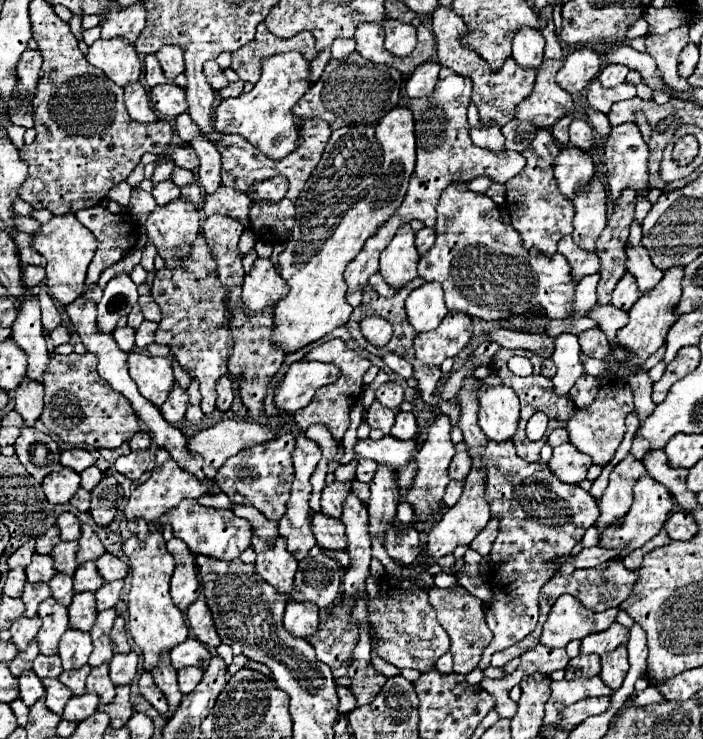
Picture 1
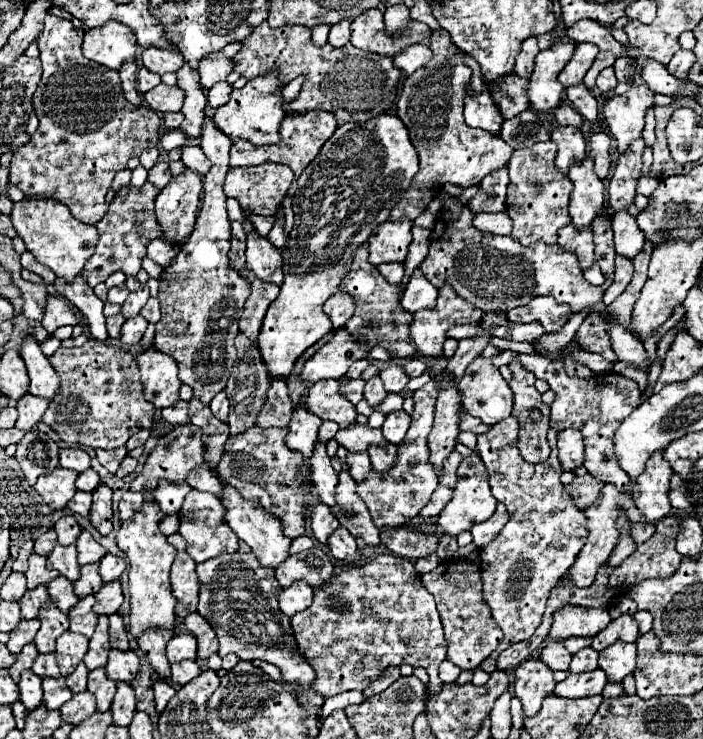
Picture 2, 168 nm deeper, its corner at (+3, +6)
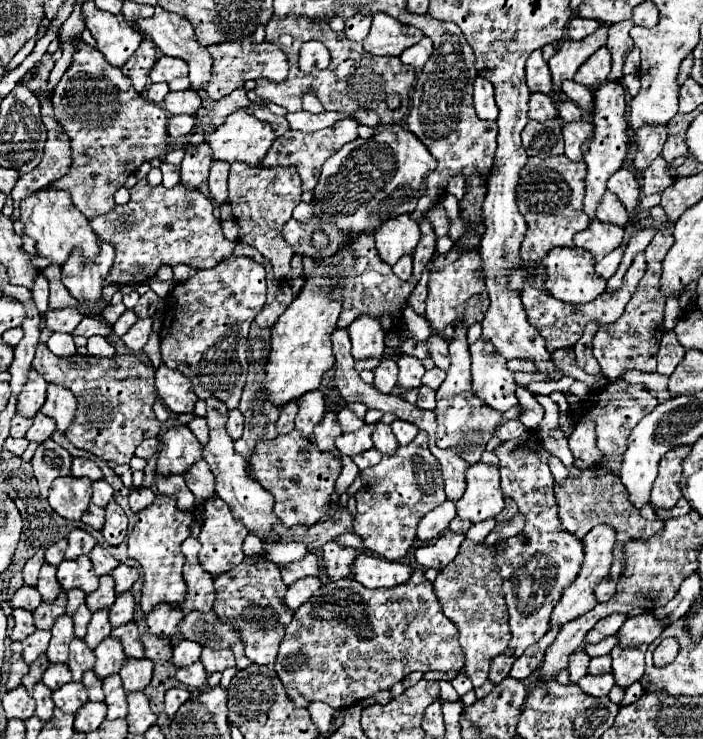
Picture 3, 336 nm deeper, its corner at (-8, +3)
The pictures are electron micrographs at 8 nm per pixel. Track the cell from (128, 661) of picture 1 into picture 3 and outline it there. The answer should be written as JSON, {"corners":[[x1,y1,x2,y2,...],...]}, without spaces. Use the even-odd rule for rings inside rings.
{"corners":[[126,659,120,671,124,689,144,691,152,679,152,661,150,659]]}

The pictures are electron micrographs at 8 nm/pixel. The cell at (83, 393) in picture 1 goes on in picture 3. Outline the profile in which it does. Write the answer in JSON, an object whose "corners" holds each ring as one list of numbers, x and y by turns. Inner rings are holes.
{"corners":[[38,343,32,369,36,369,46,383,66,387,78,399,76,421,72,421,68,433,64,433,74,447,90,451,98,459,124,465,130,463,134,449,144,439,160,433,160,421,152,411,156,399,156,371,152,365,142,363,136,355,114,355,110,359,90,355,56,357,50,353,46,343]]}

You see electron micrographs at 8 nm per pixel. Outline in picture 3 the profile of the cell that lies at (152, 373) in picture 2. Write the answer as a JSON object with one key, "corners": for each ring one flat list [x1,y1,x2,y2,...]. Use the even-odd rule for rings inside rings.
{"corners":[[166,365,156,371,156,393,172,413,192,413,198,401,188,377]]}

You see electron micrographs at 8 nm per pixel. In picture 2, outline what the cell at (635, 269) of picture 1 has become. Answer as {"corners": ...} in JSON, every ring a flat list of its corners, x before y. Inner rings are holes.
{"corners":[[621,210,613,216,613,232,615,232,615,250,625,258,635,258,645,244,645,236,641,234,633,216,627,210]]}

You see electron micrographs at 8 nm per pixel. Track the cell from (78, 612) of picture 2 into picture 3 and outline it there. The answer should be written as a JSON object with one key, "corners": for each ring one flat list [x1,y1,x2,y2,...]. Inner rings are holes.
{"corners":[[108,611,94,613,88,623,88,633,86,633,84,641,90,649,96,649,100,645,100,641,104,641,110,635,110,631,112,631,112,625,108,623]]}

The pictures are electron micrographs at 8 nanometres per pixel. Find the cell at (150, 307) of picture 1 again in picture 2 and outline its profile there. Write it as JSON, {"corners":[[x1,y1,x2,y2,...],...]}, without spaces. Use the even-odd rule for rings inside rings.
{"corners":[[149,298,147,304,143,306,143,310,141,310,139,314,145,316,147,322,151,322,151,324,159,322,159,318,161,318,161,312,159,312,159,300,157,300,157,298]]}

